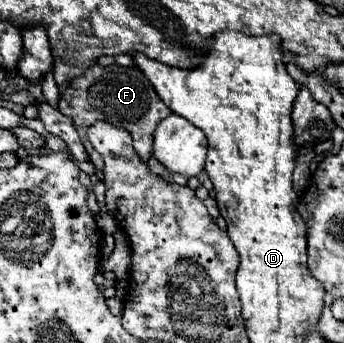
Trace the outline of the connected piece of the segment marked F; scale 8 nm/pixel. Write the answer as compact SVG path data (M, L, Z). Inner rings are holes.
M95 64L95 66L87 68L81 76L73 78L69 82L67 90L59 98L59 110L65 116L73 118L83 144L87 144L85 132L95 120L103 120L113 126L129 130L133 136L133 146L143 160L147 160L151 156L153 132L155 132L157 124L165 116L171 114L171 110L157 96L155 88L149 84L149 80L145 78L145 74L139 68L133 68L133 66L125 68L119 64L111 64L111 66Z

